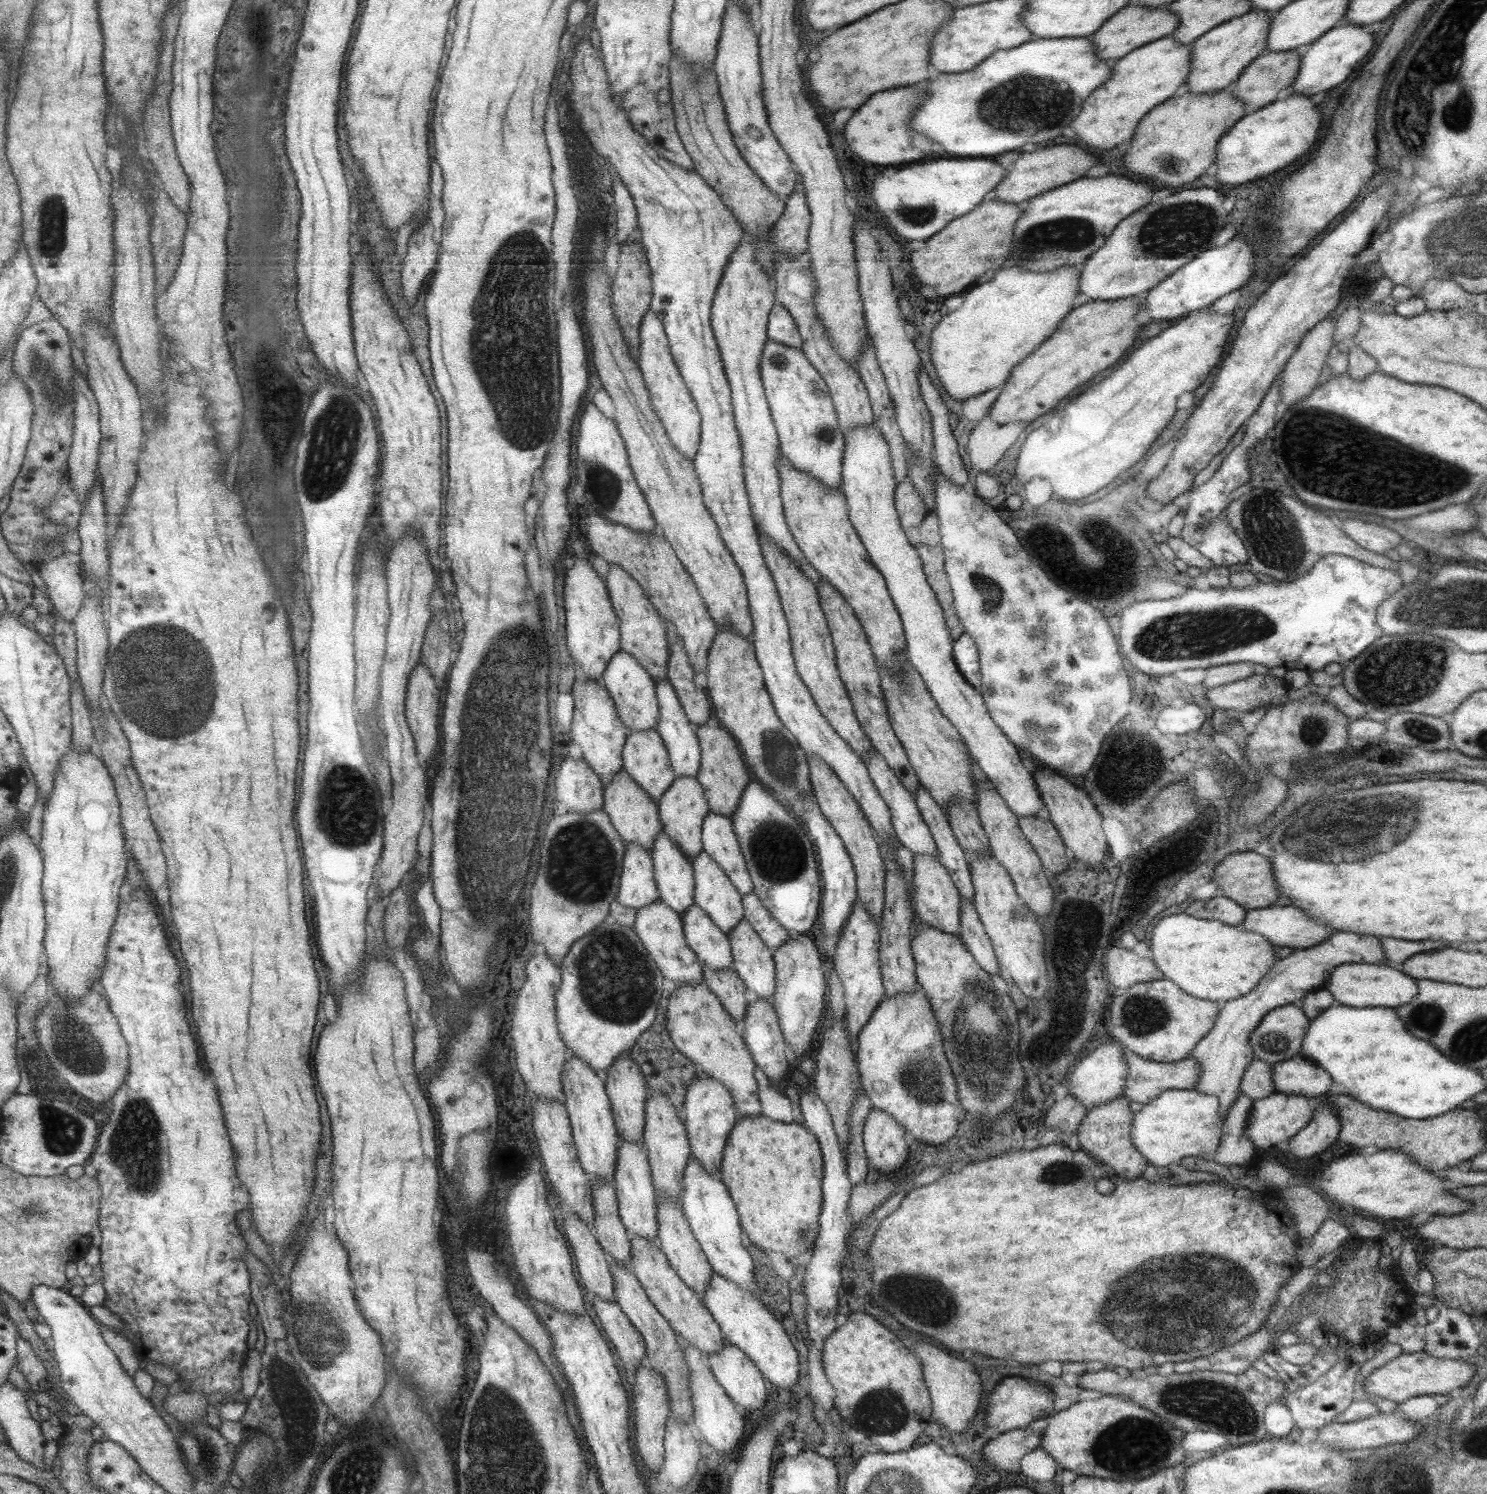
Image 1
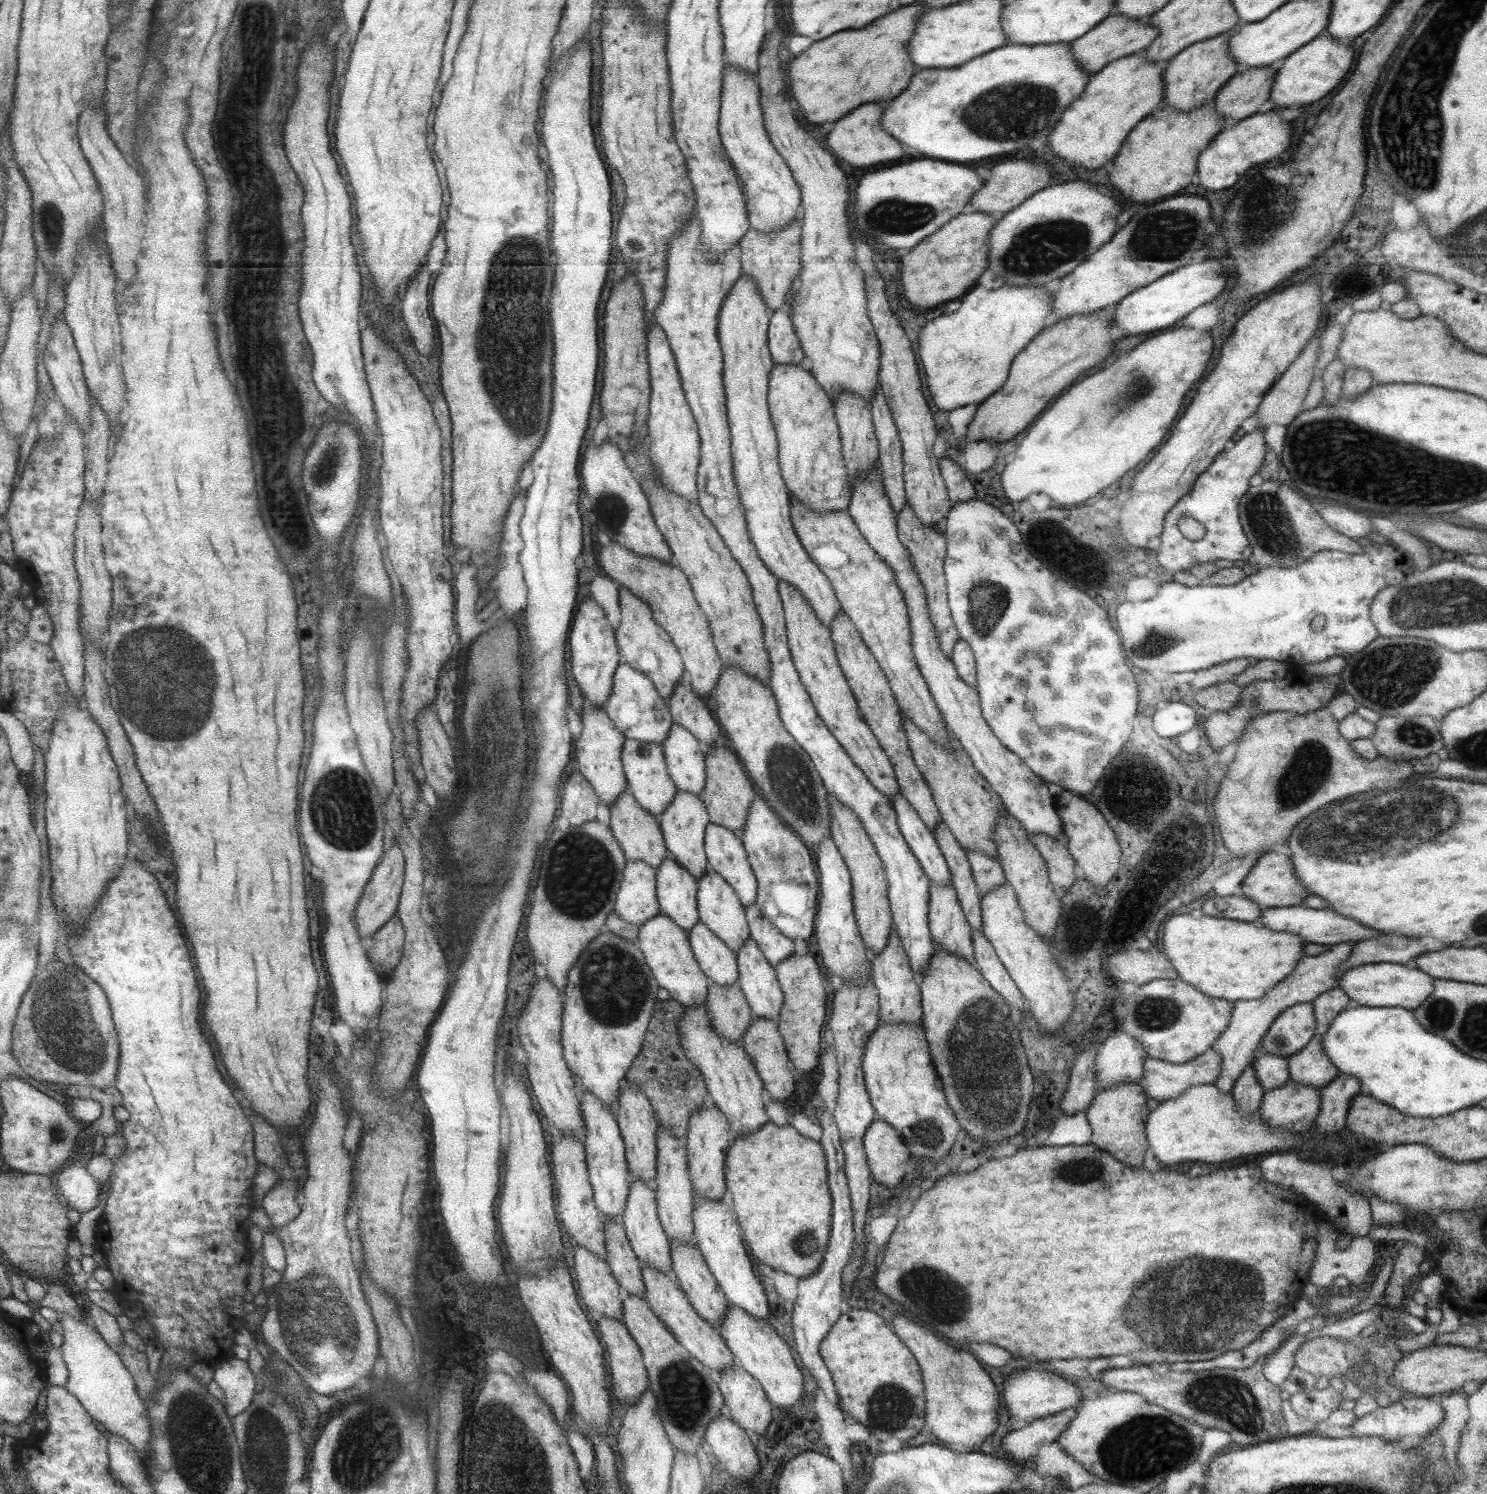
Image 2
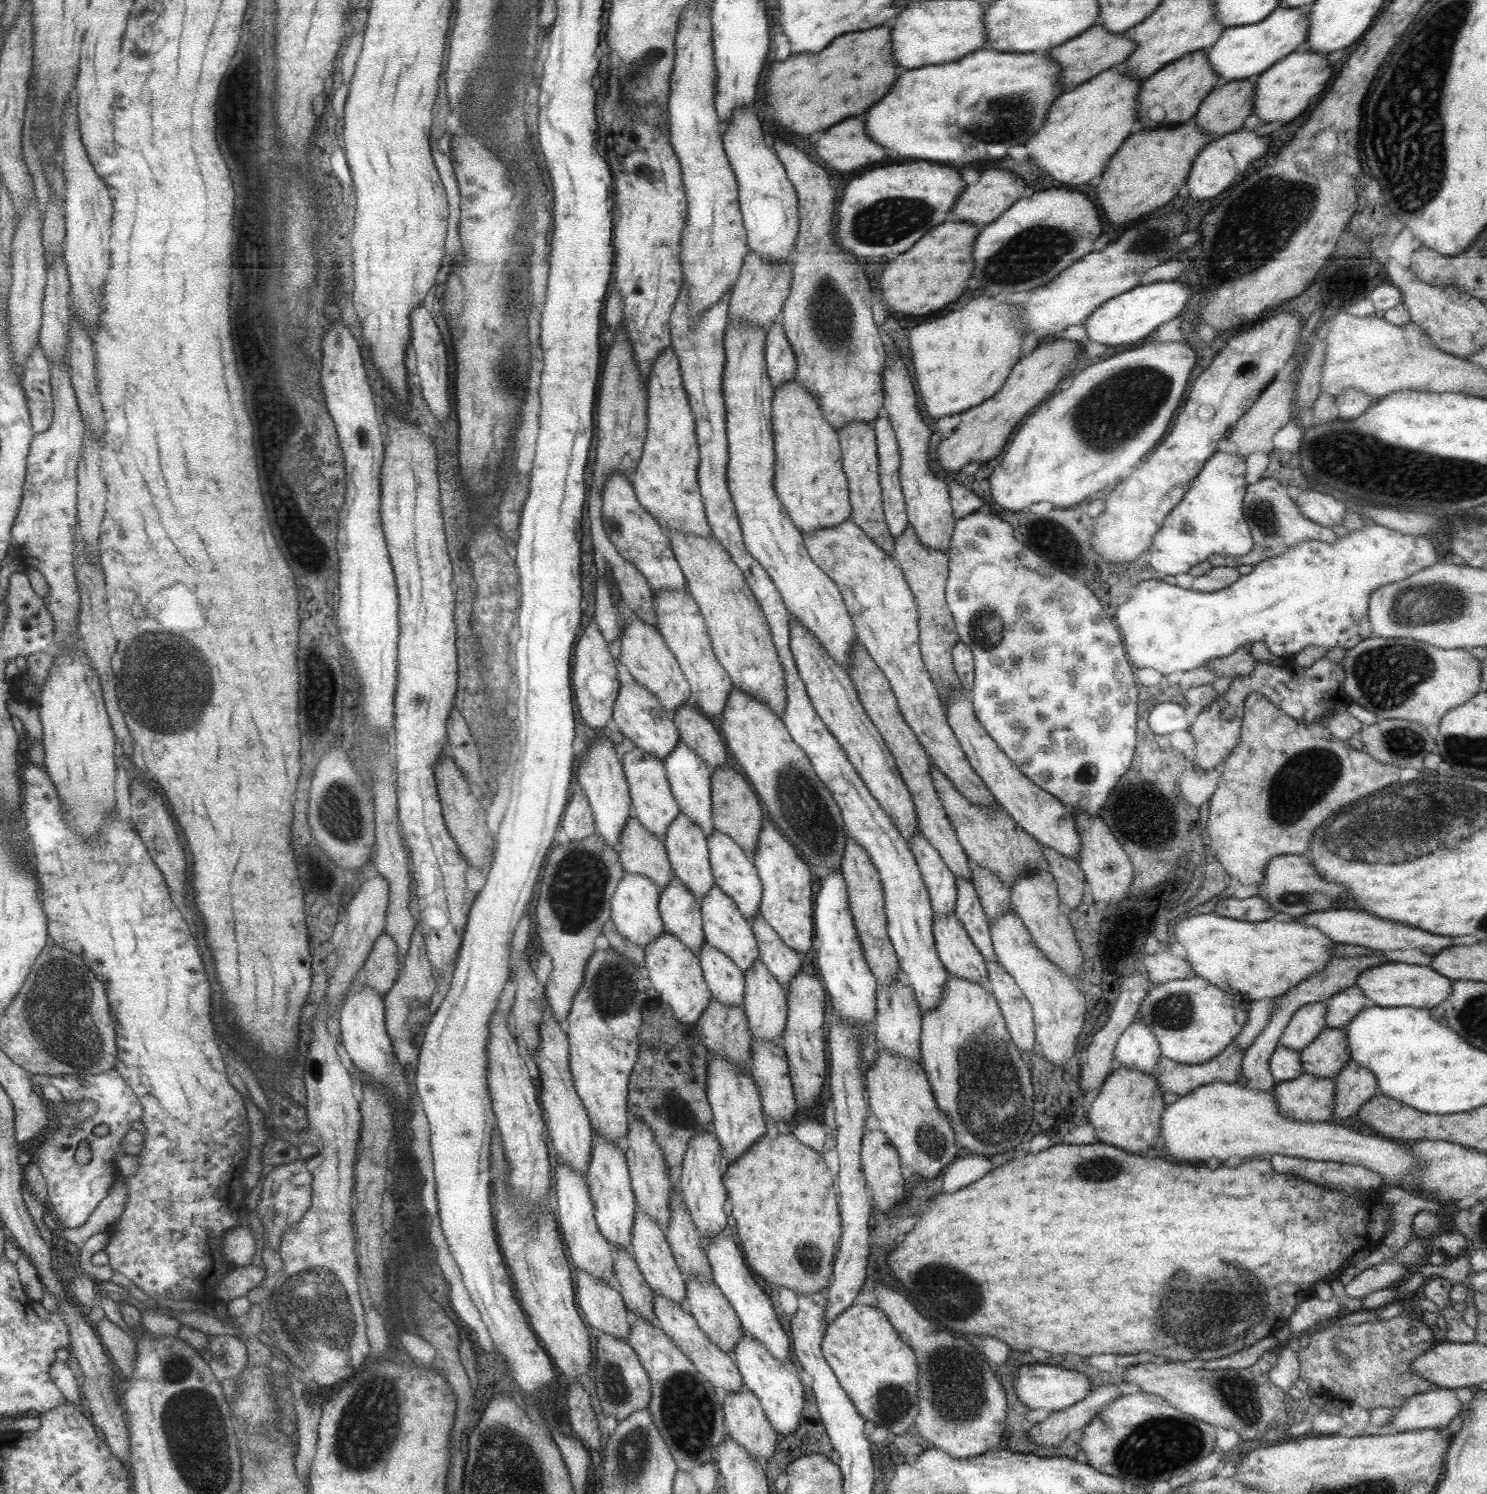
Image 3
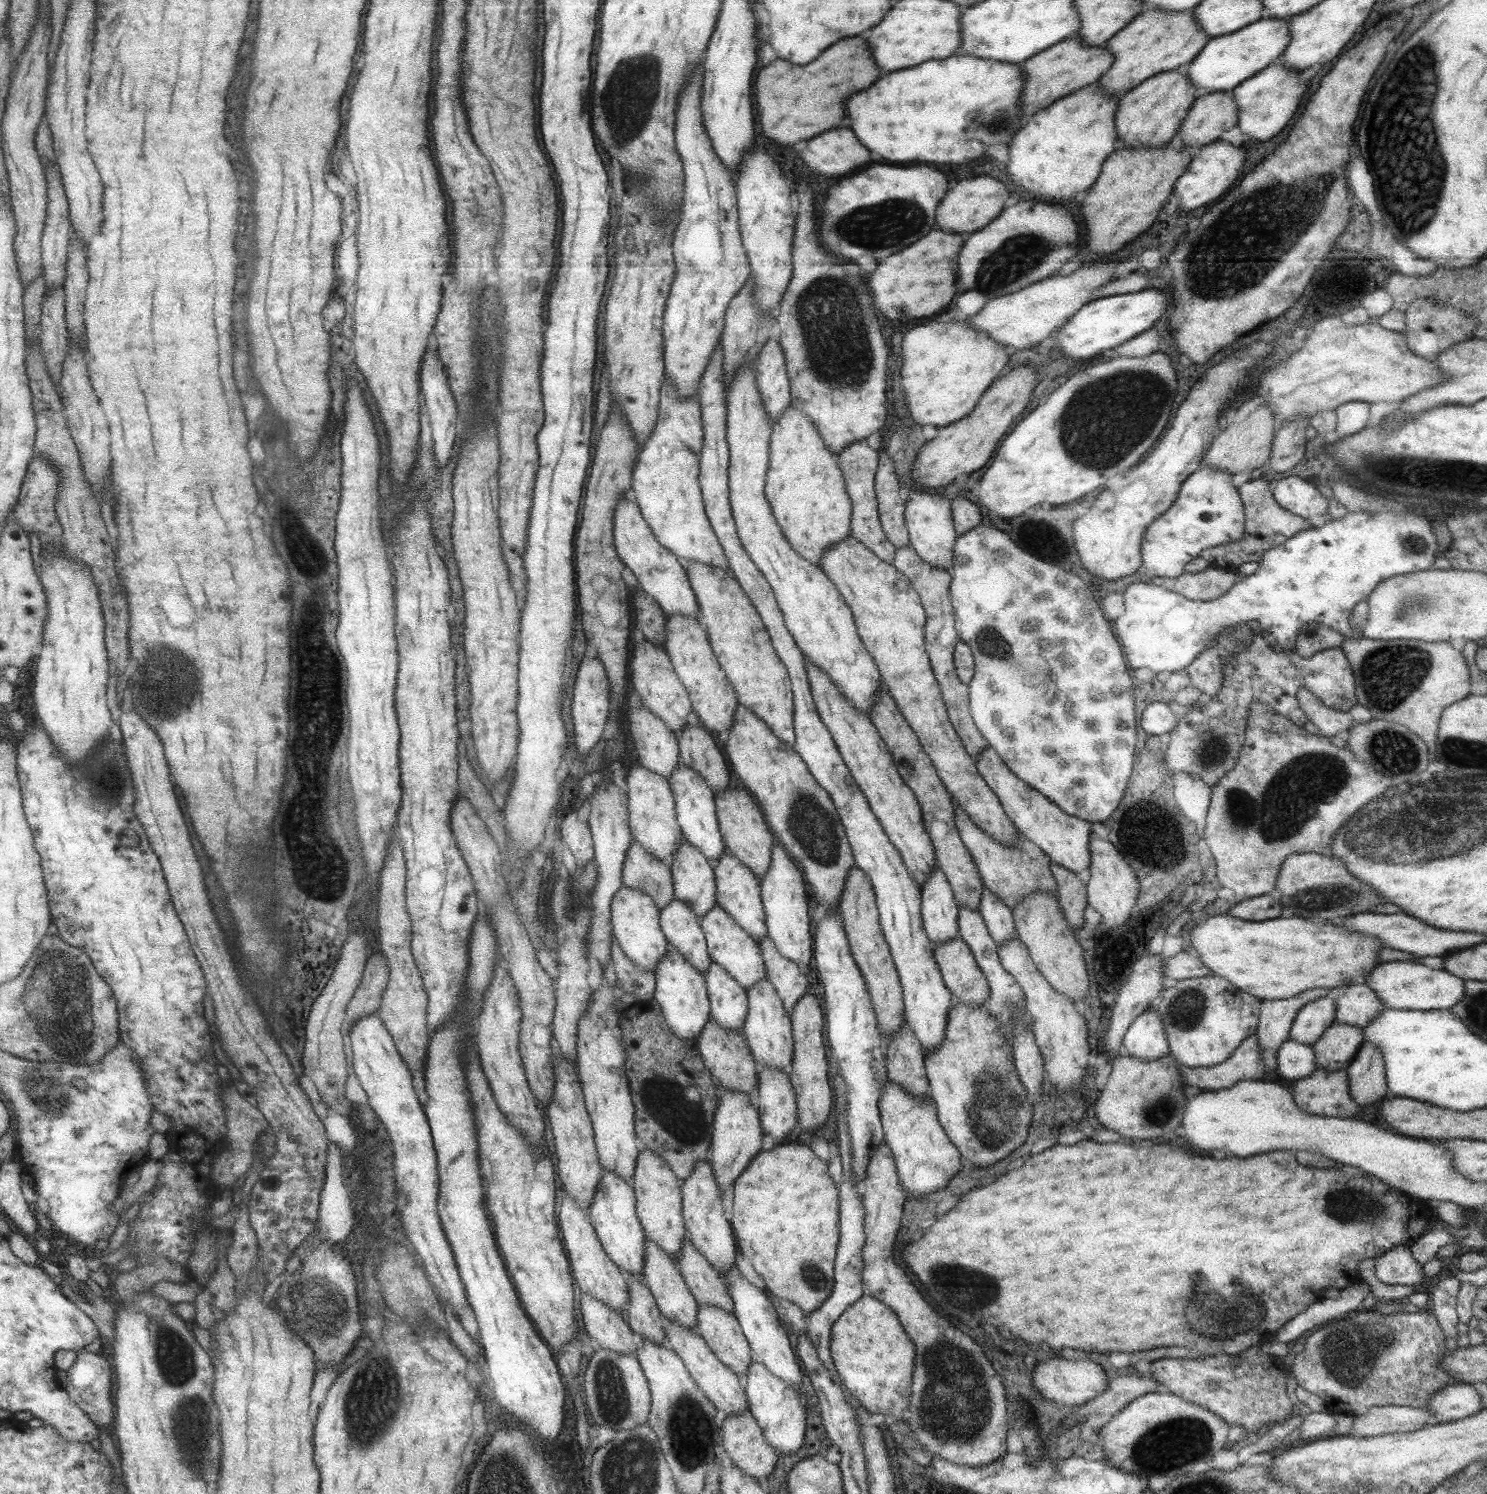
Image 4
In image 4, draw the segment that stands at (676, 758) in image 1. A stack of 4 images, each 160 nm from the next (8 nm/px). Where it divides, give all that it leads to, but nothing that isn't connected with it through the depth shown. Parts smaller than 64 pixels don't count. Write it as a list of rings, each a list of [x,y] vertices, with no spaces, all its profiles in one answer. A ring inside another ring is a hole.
[[[681,760],[666,780],[674,799],[676,821],[680,826],[683,839],[693,845],[693,848],[697,848],[697,852],[705,855],[705,858],[711,862],[711,866],[714,866],[716,858],[721,855],[725,846],[718,829],[714,794],[711,788],[705,784],[705,780],[701,780],[701,776],[697,776],[697,772],[687,767]]]

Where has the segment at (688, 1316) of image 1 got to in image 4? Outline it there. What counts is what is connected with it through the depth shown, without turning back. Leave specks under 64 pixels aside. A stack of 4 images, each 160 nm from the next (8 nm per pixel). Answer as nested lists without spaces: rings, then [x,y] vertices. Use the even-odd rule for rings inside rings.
[[[670,1322],[667,1333],[665,1334],[665,1345],[671,1349],[683,1361],[685,1368],[689,1371],[695,1384],[703,1391],[703,1394],[713,1404],[717,1411],[723,1411],[726,1416],[740,1413],[748,1408],[748,1400],[744,1394],[743,1387],[740,1385],[737,1376],[729,1367],[726,1367],[707,1346],[707,1343],[695,1334],[693,1330],[681,1328],[679,1324]]]

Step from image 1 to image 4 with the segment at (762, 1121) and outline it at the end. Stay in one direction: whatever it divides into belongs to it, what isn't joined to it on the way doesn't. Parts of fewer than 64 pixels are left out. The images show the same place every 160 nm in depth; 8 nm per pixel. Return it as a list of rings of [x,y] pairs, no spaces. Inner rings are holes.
[[[777,1143],[773,1148],[766,1150],[758,1150],[757,1154],[749,1161],[745,1170],[734,1180],[732,1213],[729,1220],[739,1252],[744,1259],[751,1262],[753,1269],[757,1275],[761,1276],[765,1283],[766,1289],[779,1299],[788,1300],[790,1303],[795,1303],[803,1312],[807,1314],[821,1306],[821,1303],[829,1296],[833,1289],[834,1279],[834,1259],[836,1256],[836,1246],[838,1243],[838,1190],[835,1183],[827,1173],[827,1165],[824,1160],[821,1160],[807,1145],[800,1143]]]

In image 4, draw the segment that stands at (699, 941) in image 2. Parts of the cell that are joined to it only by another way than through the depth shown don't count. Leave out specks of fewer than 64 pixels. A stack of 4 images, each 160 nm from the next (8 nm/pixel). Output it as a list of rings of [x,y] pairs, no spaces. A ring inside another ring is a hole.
[[[713,960],[703,975],[710,1002],[710,1018],[725,1030],[739,1030],[747,1014],[746,990]]]

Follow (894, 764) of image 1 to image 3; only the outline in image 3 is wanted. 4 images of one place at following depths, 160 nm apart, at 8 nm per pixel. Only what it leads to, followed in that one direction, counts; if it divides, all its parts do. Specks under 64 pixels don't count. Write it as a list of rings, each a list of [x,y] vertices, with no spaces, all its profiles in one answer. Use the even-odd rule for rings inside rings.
[[[856,638],[850,646],[848,671],[846,673],[854,689],[857,691],[859,702],[865,714],[875,725],[886,747],[893,755],[894,763],[914,804],[918,830],[929,841],[929,844],[933,846],[937,854],[941,856],[941,859],[943,859],[943,862],[955,877],[970,881],[968,857],[963,852],[963,849],[961,849],[959,841],[956,839],[955,831],[952,829],[952,824],[949,823],[941,801],[939,801],[937,792],[933,787],[929,774],[928,756],[916,739],[915,733],[903,720],[896,703],[896,698],[890,689],[890,684],[881,672],[881,669],[873,662],[869,653],[862,647],[862,644],[858,643]]]

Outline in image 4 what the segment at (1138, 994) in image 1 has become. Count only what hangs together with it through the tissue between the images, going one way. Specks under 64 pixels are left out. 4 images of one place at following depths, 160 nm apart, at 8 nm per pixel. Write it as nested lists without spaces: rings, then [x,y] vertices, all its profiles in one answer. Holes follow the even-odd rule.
[[[1209,974],[1205,976],[1178,980],[1176,985],[1163,989],[1161,1000],[1156,1008],[1158,1019],[1165,1031],[1168,1054],[1177,1064],[1189,1068],[1210,1067],[1223,1062],[1245,1038],[1254,1036],[1260,1013],[1260,1000],[1235,988],[1228,980]]]

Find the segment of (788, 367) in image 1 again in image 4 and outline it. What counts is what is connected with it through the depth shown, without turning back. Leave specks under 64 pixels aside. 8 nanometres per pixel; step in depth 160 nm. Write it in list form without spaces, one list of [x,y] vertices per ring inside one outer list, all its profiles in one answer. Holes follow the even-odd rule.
[[[791,404],[772,424],[768,447],[764,493],[770,511],[793,550],[820,568],[820,554],[850,534],[852,506],[838,465],[838,454],[823,444],[811,420]]]

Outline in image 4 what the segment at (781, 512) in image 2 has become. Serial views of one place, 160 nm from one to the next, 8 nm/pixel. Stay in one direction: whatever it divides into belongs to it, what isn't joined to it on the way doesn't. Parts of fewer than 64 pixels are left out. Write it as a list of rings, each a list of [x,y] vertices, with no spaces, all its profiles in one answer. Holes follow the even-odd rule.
[[[754,364],[743,366],[728,384],[726,398],[726,441],[728,444],[728,499],[741,546],[773,591],[784,625],[805,659],[825,671],[832,683],[859,711],[866,715],[885,685],[878,668],[856,631],[844,598],[813,563],[793,550],[774,519],[764,493],[769,462],[772,420],[766,415],[756,385]]]

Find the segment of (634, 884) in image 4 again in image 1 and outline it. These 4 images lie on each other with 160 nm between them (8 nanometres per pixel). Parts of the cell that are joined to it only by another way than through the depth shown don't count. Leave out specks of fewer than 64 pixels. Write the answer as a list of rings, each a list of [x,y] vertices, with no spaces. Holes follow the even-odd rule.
[[[622,768],[612,778],[613,780],[603,788],[602,810],[607,814],[623,843],[637,844],[639,848],[645,848],[649,853],[653,848],[655,835],[662,829],[657,804],[627,776],[627,772]]]

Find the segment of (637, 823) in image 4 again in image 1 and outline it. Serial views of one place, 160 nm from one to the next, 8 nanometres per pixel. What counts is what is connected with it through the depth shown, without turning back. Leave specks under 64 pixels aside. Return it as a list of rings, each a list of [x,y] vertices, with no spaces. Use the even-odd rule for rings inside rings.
[[[655,729],[628,733],[622,748],[622,769],[655,802],[676,778],[665,745]]]

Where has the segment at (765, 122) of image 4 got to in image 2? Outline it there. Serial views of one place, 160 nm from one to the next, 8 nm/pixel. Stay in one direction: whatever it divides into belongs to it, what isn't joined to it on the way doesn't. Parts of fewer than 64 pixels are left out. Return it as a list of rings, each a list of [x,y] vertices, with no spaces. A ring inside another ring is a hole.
[[[913,2],[889,16],[873,20],[865,28],[837,32],[825,40],[813,42],[805,52],[801,52],[799,60],[791,60],[791,68],[787,70],[789,92],[797,102],[797,110],[803,120],[811,124],[833,122],[859,104],[891,100],[897,96],[915,74],[907,54],[907,44],[925,8],[927,5]]]

